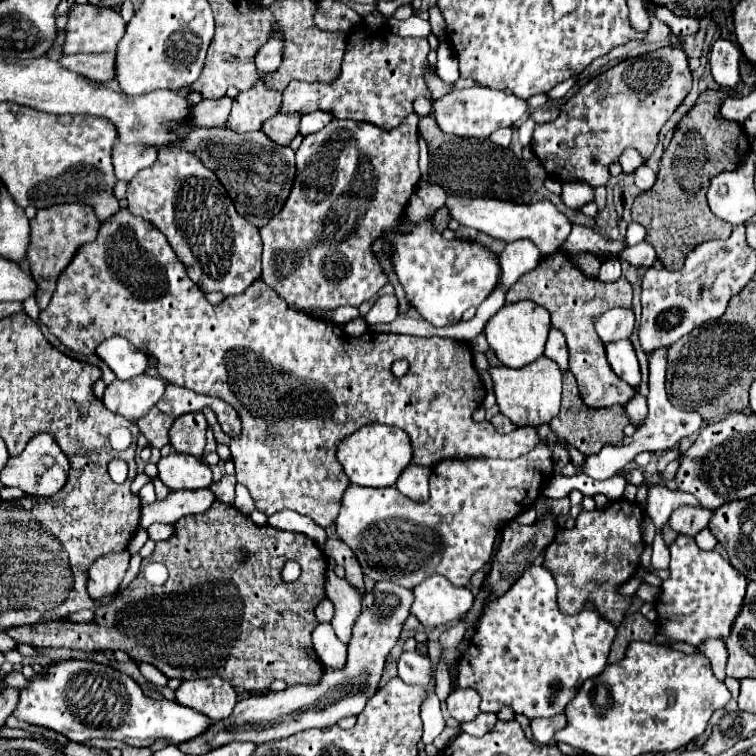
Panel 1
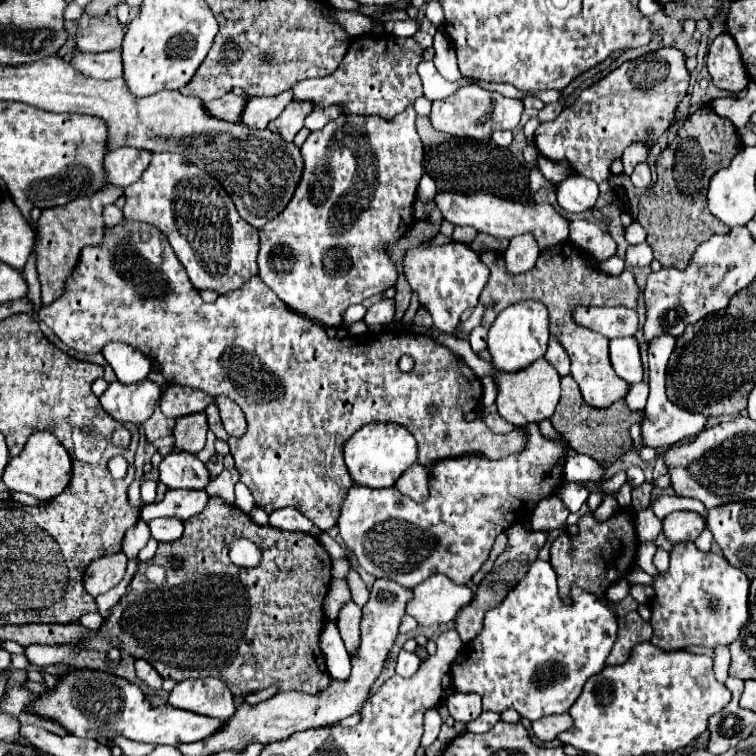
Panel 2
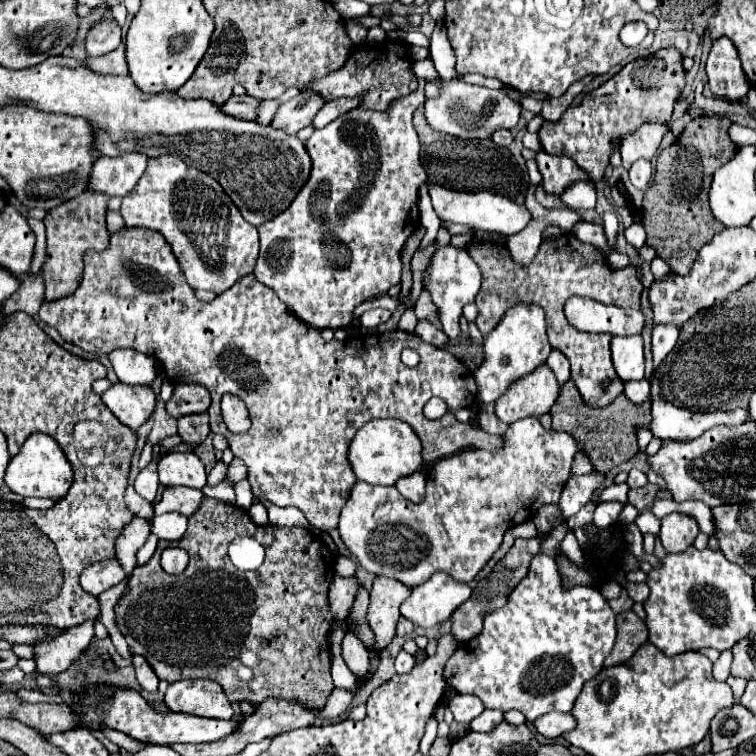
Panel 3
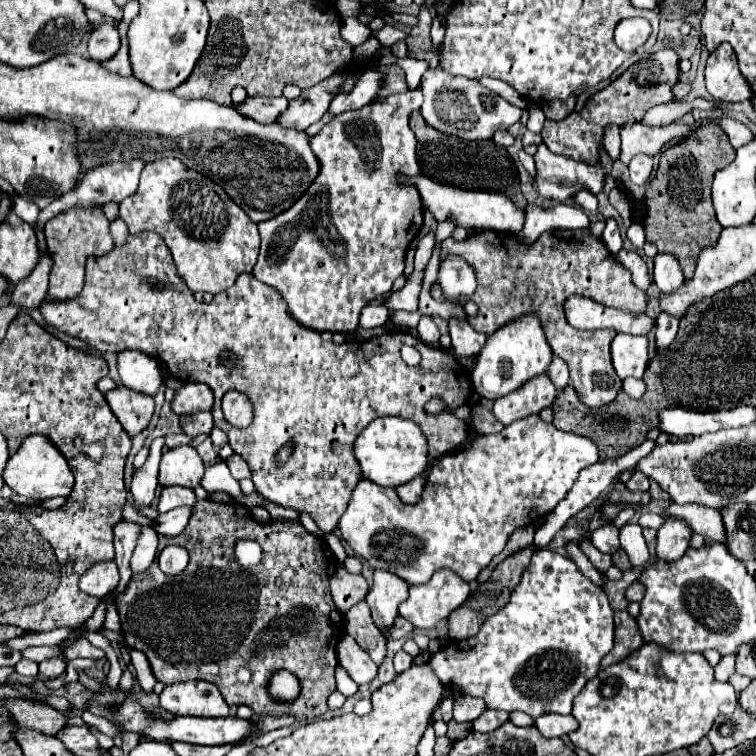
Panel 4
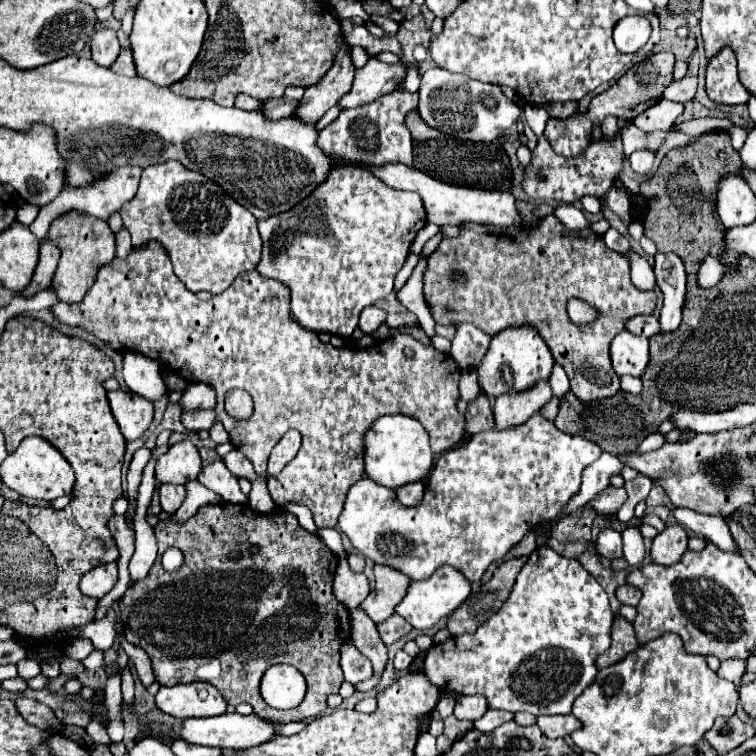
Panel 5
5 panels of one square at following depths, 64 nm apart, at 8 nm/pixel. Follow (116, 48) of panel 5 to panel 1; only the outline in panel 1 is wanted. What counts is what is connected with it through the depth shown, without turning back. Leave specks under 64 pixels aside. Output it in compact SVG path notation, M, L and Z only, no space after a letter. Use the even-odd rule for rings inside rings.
M72 4L66 12L66 38L62 52L64 54L100 54L100 52L116 52L116 46L120 38L124 36L126 22L120 16L116 8L104 8L104 6L94 6L94 4Z

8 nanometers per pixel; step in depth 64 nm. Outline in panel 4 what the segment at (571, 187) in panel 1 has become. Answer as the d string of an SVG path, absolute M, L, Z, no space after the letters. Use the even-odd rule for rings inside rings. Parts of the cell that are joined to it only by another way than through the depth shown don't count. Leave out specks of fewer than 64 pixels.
M580 190L580 192L576 192L574 200L576 200L578 206L582 206L582 208L588 210L588 212L592 212L592 210L598 208L598 200L596 200L596 196L594 196L590 190Z

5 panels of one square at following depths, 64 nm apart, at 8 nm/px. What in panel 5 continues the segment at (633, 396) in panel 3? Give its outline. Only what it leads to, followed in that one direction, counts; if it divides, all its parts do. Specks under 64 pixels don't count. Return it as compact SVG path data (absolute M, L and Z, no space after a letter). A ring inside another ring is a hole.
M622 376L622 378L620 378L620 382L622 382L622 392L634 394L634 396L638 396L638 394L642 392L642 380L640 380L640 378Z

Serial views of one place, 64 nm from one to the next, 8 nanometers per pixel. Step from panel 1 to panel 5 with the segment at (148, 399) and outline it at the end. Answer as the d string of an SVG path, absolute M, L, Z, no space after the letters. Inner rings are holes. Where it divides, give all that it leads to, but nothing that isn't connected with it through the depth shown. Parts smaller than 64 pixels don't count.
M120 388L114 392L108 392L108 402L128 442L140 438L144 430L150 426L154 416L154 404L150 400L144 400L142 396L136 396L134 392Z

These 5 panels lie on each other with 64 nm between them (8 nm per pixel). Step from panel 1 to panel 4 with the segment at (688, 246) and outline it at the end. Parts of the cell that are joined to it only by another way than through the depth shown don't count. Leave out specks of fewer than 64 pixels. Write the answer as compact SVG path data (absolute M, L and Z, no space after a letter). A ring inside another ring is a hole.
M710 122L692 130L676 146L662 152L658 172L654 180L646 186L646 240L654 244L660 254L676 256L686 280L694 274L700 250L710 244L716 244L722 232L722 226L714 216L710 186L714 172L728 166L734 156L736 150L728 142L726 132L718 126L718 122Z

